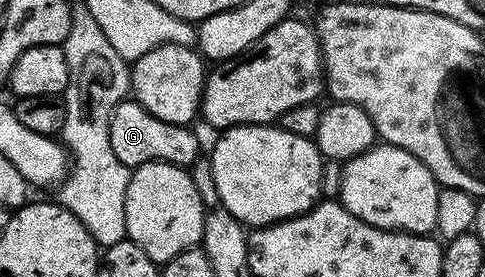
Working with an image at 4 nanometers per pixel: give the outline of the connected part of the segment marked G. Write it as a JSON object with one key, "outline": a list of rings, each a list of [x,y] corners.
{"outline":[[[136,101],[120,103],[111,113],[111,149],[115,157],[131,169],[145,163],[170,163],[176,167],[192,168],[202,158],[201,139],[192,126],[180,127],[167,121],[159,121],[143,105]]]}

